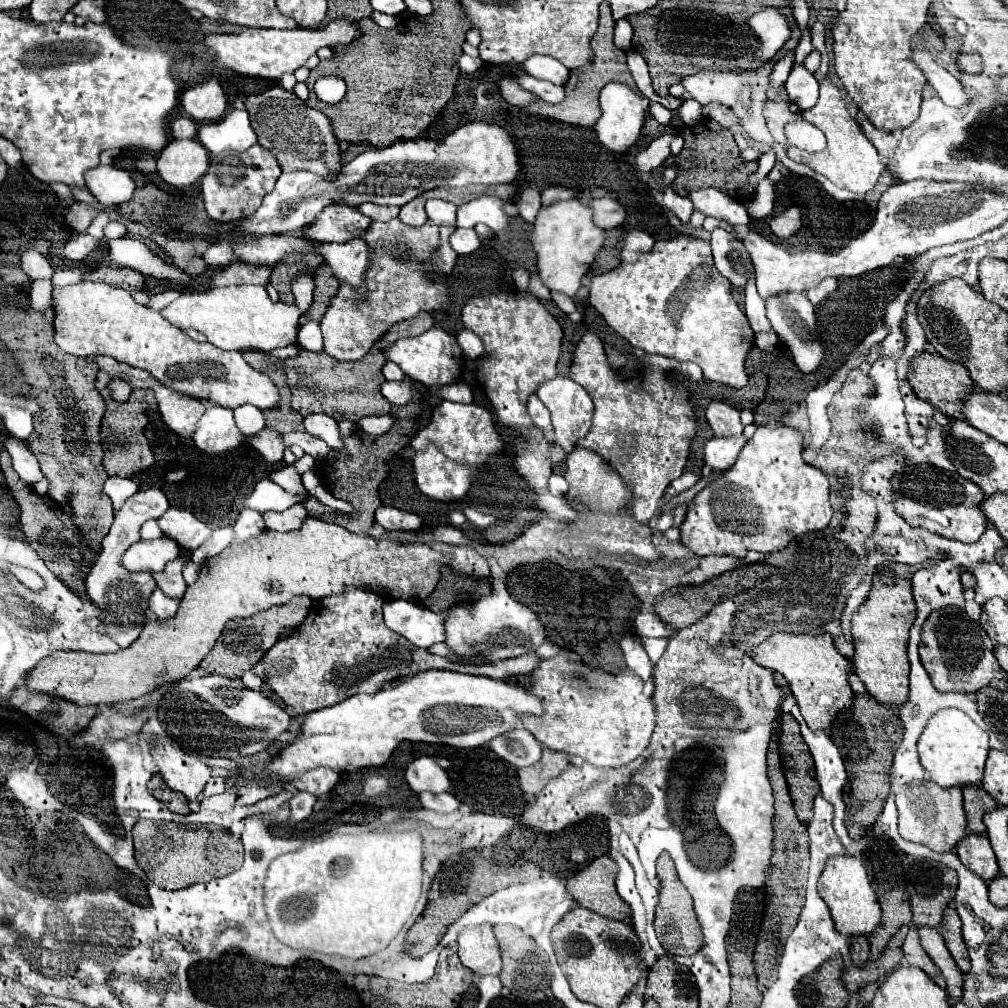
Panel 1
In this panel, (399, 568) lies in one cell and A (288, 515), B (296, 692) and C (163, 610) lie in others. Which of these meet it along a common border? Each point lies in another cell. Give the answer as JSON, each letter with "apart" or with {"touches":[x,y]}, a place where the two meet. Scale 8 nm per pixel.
{"A":{"touches":[289,530]},"B":{"touches":[350,587]},"C":{"touches":[174,615]}}

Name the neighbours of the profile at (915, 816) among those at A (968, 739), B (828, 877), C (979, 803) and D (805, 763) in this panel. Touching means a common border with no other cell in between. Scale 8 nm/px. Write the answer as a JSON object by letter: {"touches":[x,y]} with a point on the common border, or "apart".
{"A":{"touches":[945,787]},"B":"apart","C":{"touches":[964,809]},"D":"apart"}

